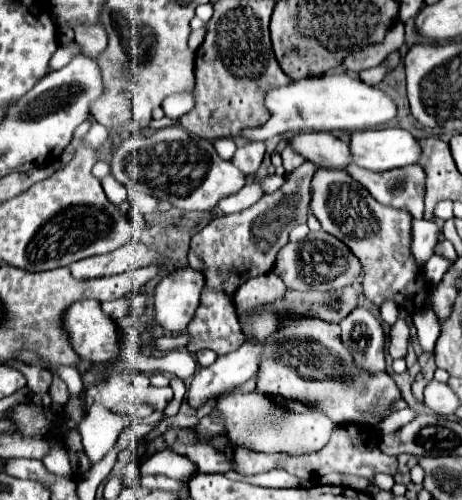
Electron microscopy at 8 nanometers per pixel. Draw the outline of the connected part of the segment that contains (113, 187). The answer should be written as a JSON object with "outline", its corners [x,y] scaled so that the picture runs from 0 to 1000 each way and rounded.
{"outline":[[[232,350],[223,362],[223,378],[227,378],[227,390],[236,394],[236,402],[240,406],[249,406],[249,410],[262,410],[266,402],[271,402],[271,394],[275,394],[275,378],[266,374],[266,370],[258,370],[240,350]]]}

